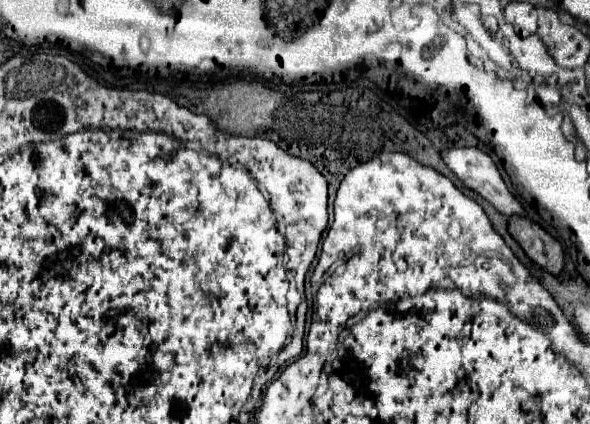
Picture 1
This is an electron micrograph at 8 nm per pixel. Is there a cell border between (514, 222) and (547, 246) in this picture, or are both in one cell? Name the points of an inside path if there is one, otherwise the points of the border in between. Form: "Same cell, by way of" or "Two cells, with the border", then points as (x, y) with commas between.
Same cell, by way of (546, 239)

